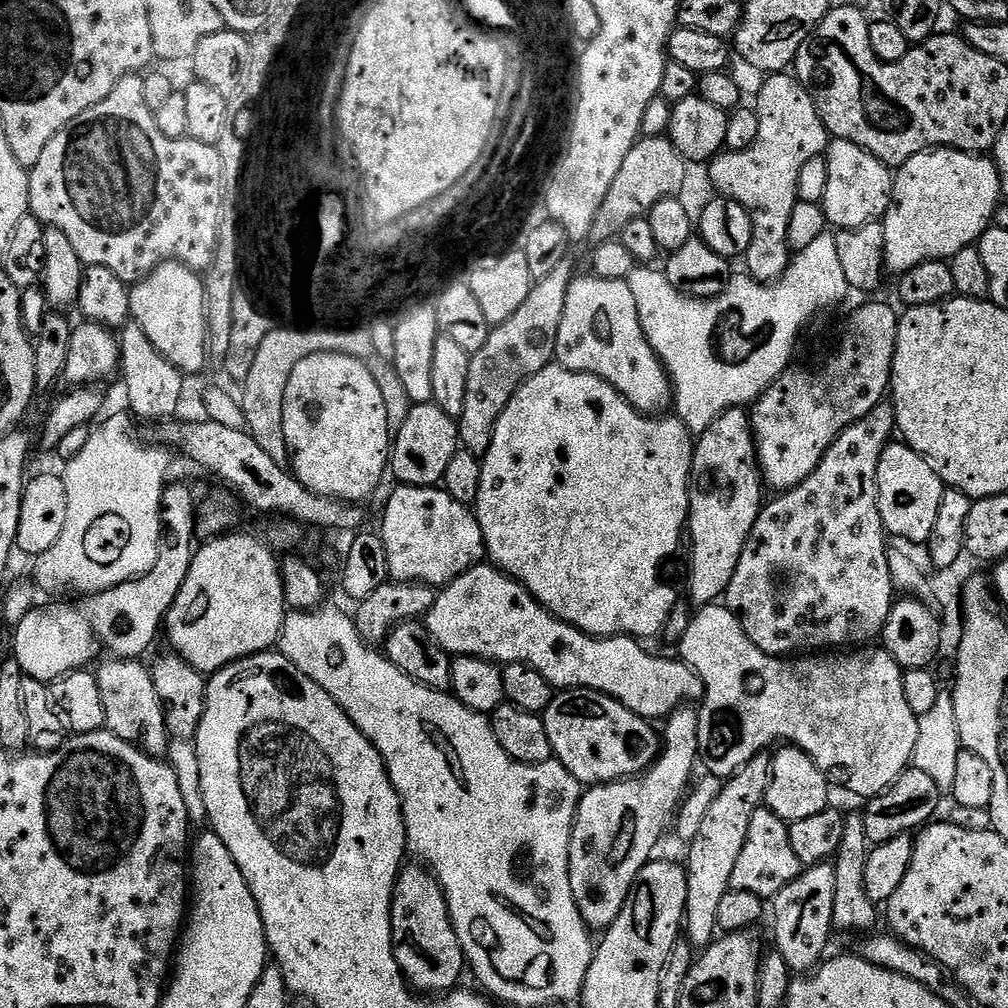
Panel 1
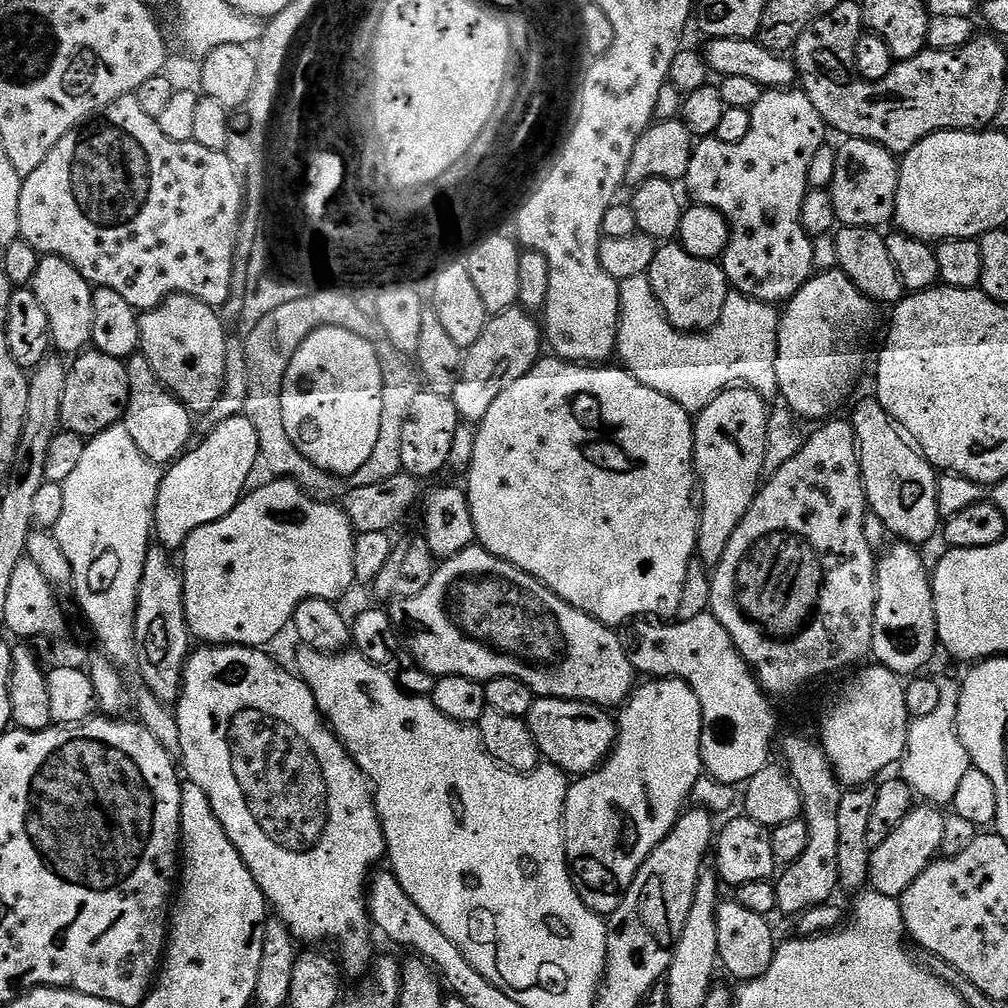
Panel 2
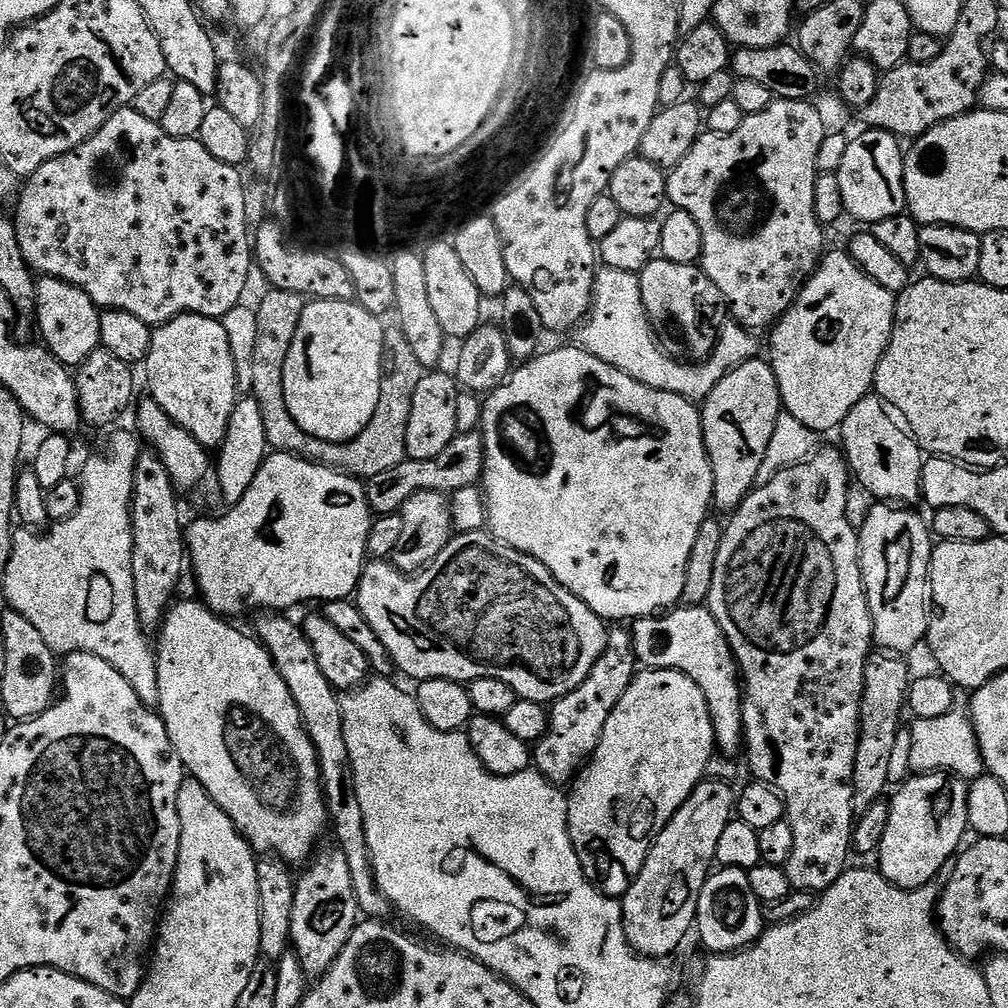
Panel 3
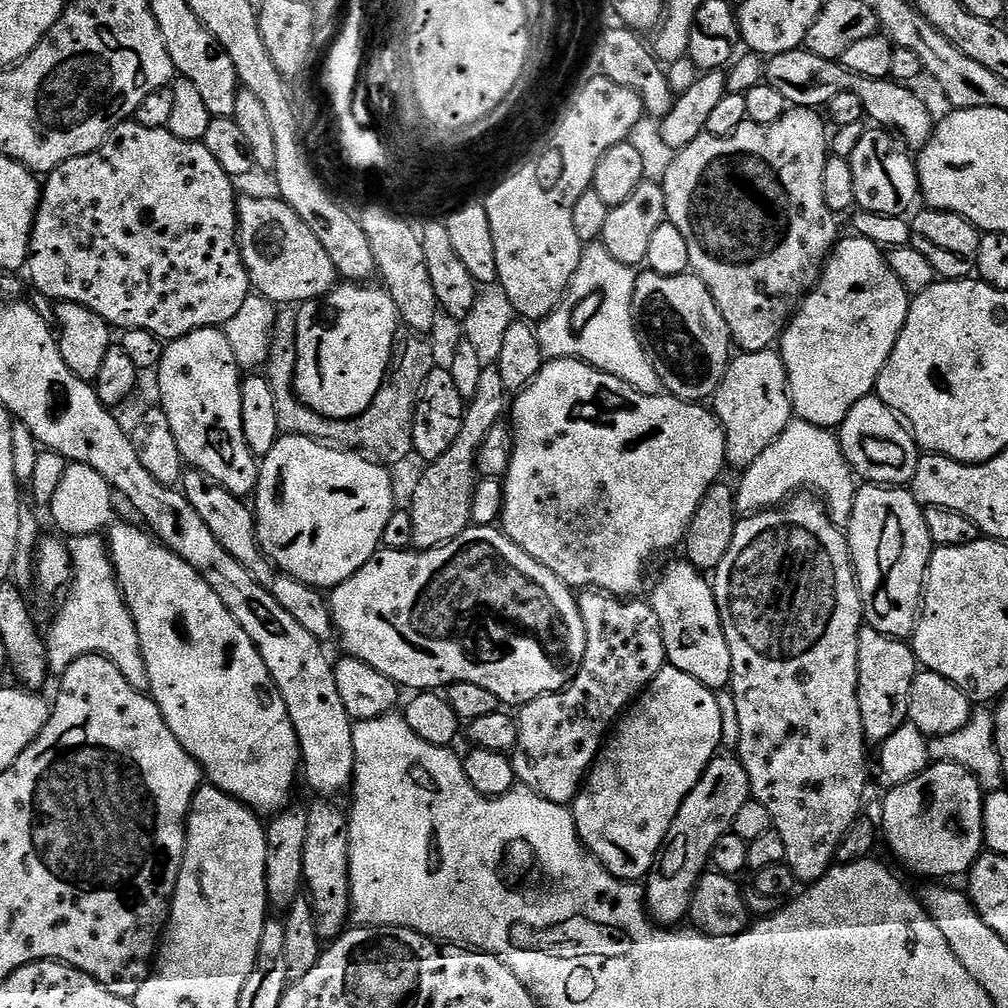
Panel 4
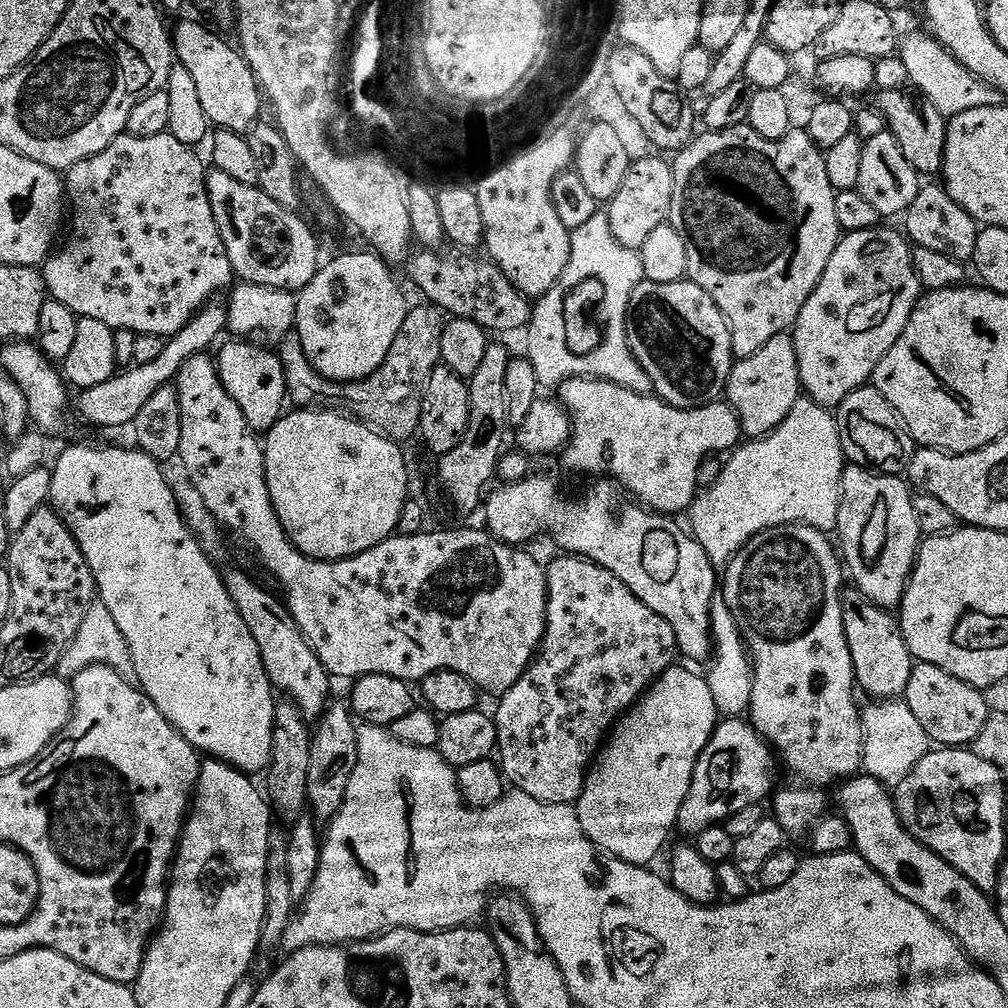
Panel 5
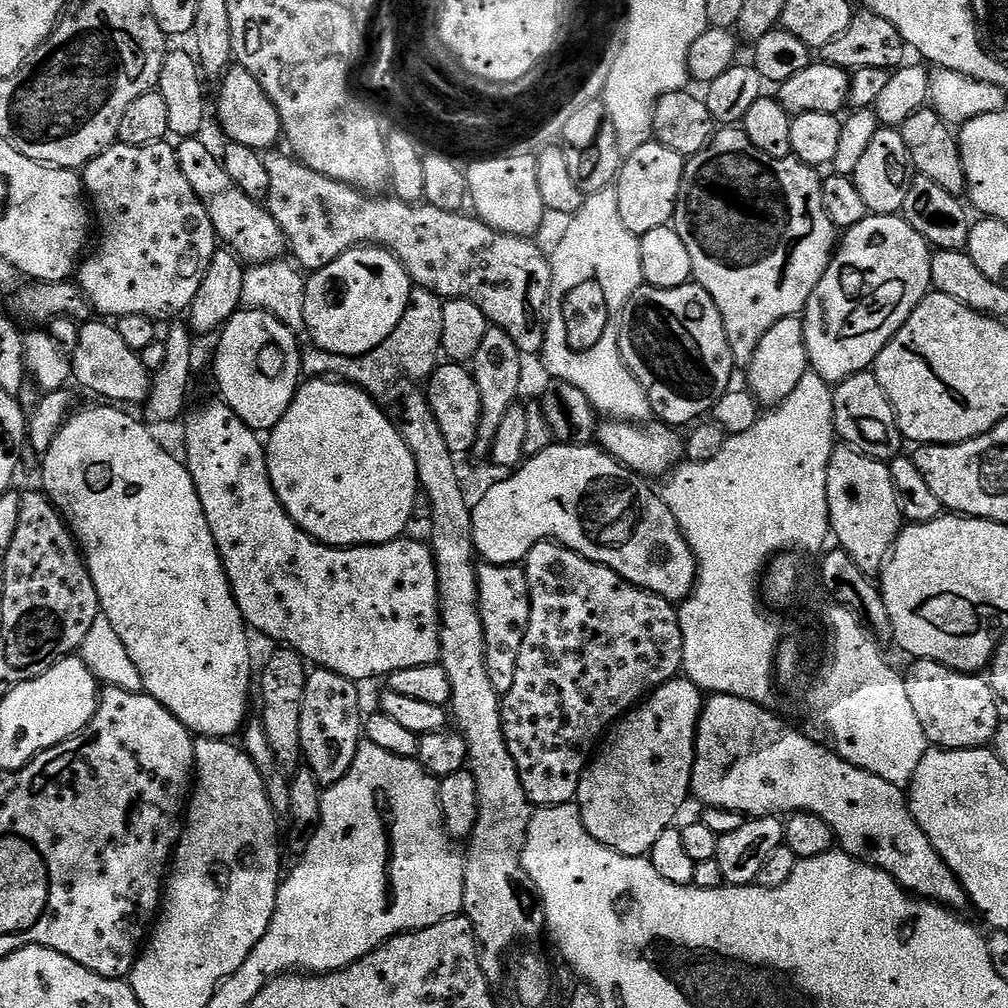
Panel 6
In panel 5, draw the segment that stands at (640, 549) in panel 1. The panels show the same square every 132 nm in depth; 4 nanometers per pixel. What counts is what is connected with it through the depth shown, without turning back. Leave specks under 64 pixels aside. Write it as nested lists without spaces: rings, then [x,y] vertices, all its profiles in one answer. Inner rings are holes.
[[[574,376],[559,385],[558,392],[560,403],[572,419],[572,436],[562,452],[565,466],[572,472],[607,473],[625,492],[653,512],[687,513],[698,495],[698,468],[704,460],[731,453],[742,440],[740,420],[727,402],[703,404],[701,408],[675,408],[655,394],[626,390],[609,380],[593,380],[591,376]]]

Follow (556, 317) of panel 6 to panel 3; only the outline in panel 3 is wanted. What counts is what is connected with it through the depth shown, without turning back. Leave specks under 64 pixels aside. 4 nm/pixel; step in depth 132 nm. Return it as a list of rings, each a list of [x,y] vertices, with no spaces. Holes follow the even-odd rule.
[[[601,267],[592,287],[592,308],[579,325],[579,347],[594,354],[602,362],[630,374],[638,382],[670,394],[706,394],[718,386],[722,375],[719,356],[752,358],[757,355],[756,340],[749,329],[735,322],[725,323],[720,329],[715,354],[707,360],[685,362],[674,360],[658,343],[655,331],[648,323],[648,315],[642,302],[642,286],[637,273]]]

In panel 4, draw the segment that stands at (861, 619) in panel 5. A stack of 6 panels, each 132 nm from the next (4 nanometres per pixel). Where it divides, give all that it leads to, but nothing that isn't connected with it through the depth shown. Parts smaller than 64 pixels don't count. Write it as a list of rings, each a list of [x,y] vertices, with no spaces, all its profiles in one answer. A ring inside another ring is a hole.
[[[867,626],[861,627],[858,638],[858,706],[862,710],[864,738],[869,745],[879,746],[894,734],[908,720],[910,706],[910,686],[918,671],[916,653],[903,639],[887,636]]]

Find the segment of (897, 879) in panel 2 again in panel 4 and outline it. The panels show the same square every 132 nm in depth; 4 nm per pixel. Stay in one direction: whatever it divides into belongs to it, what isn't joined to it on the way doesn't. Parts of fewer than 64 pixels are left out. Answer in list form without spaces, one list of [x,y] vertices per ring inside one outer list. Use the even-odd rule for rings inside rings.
[[[932,762],[928,767],[920,772],[917,776],[913,776],[911,780],[906,781],[904,784],[897,784],[889,787],[887,790],[888,797],[884,800],[884,828],[882,824],[882,836],[888,839],[888,844],[892,847],[892,852],[905,864],[908,868],[914,868],[922,872],[930,872],[934,878],[944,878],[949,872],[950,875],[956,876],[967,873],[971,869],[972,864],[978,859],[980,853],[985,851],[986,845],[984,843],[984,797],[986,795],[981,781],[977,780],[976,775],[971,772],[969,768],[964,768],[961,764],[951,764],[949,762]]]

